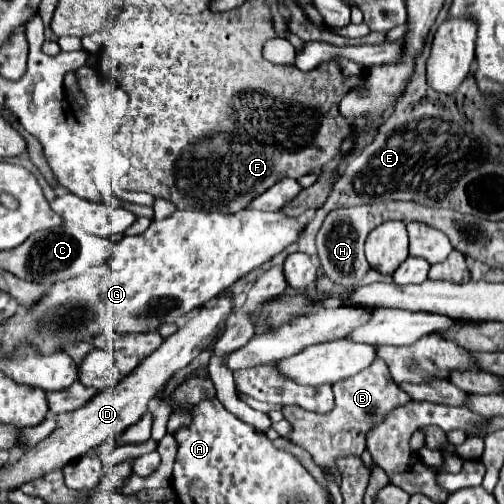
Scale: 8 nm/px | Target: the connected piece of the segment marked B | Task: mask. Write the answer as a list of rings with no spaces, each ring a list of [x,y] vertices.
[[[376,359],[368,369],[360,371],[358,375],[334,383],[334,397],[336,397],[336,407],[326,415],[304,411],[302,407],[296,405],[282,407],[282,413],[284,419],[292,425],[292,431],[286,435],[286,439],[306,449],[312,455],[314,463],[322,469],[328,469],[334,481],[340,485],[340,471],[336,467],[336,459],[348,455],[360,457],[366,447],[366,433],[372,427],[380,425],[384,415],[388,415],[388,411],[412,399],[408,393],[404,393],[400,387],[392,383],[392,377],[388,375],[388,367],[382,359]]]

